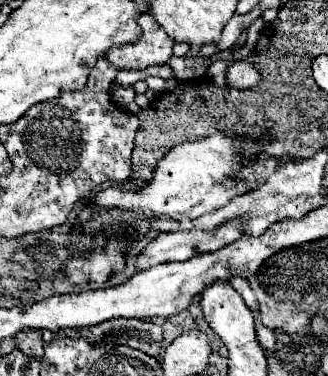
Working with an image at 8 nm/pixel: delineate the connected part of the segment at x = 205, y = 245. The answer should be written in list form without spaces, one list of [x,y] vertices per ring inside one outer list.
[[[231,219],[227,223],[223,223],[221,227],[217,227],[215,231],[175,231],[175,233],[159,233],[159,237],[155,241],[151,241],[137,257],[135,257],[135,267],[137,271],[145,271],[153,265],[161,265],[161,263],[171,263],[171,261],[187,261],[195,255],[207,253],[207,251],[217,251],[233,241],[237,241],[243,235],[243,219]]]

